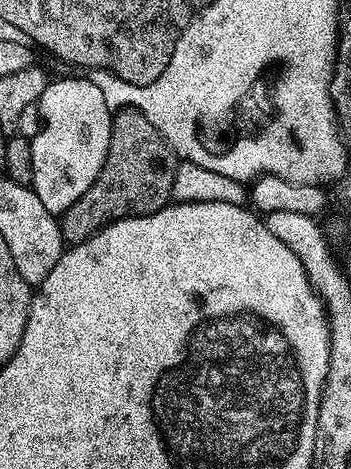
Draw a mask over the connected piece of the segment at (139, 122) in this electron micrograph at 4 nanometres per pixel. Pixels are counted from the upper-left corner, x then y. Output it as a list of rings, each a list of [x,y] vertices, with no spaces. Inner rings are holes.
[[[134,107],[121,108],[111,118],[108,153],[92,185],[66,211],[62,212],[62,238],[67,244],[82,243],[121,219],[144,217],[167,206],[172,199],[176,156],[164,137]]]

